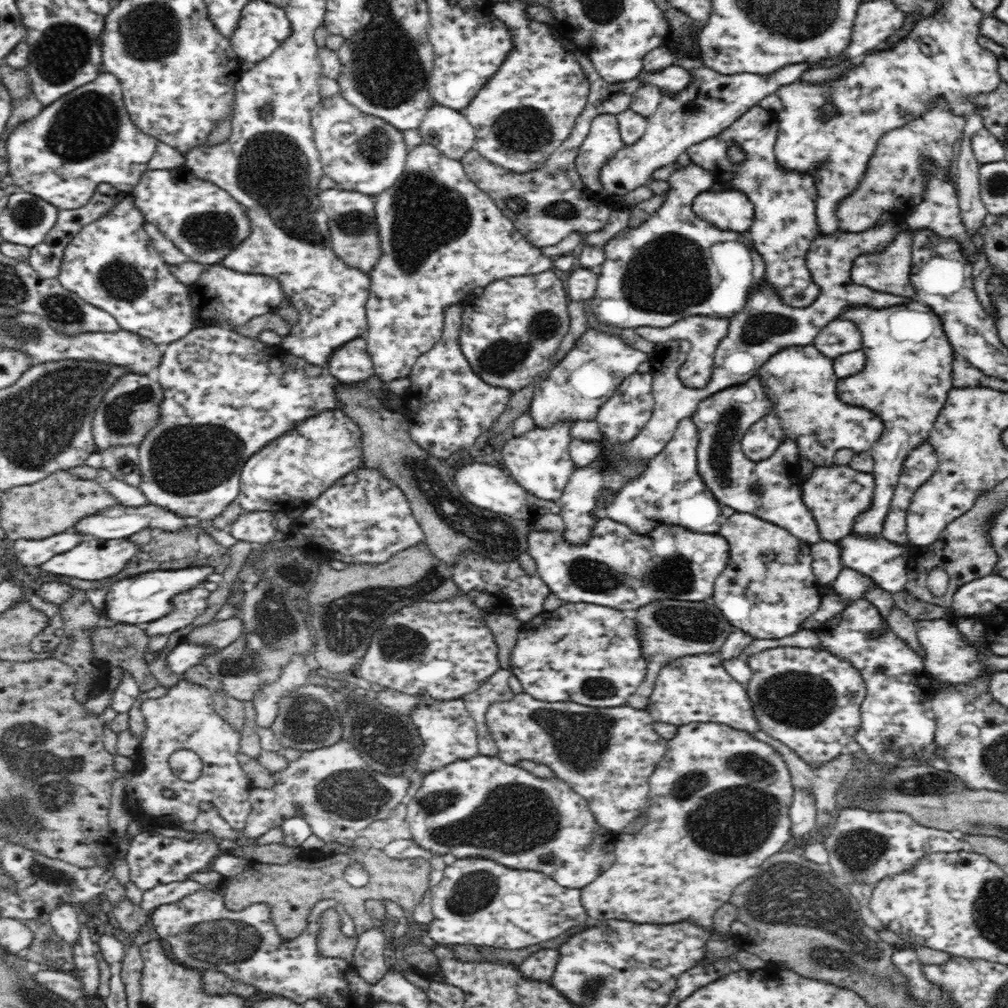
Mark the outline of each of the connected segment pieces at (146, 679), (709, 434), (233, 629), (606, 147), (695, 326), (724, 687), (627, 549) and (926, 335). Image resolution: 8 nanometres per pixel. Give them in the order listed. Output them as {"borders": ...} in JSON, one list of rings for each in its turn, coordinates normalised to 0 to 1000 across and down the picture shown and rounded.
{"borders":[[[[101,620],[91,627],[92,648],[95,653],[101,655],[106,661],[117,661],[127,666],[133,675],[138,679],[139,686],[147,686],[154,683],[157,676],[149,668],[143,653],[144,644],[149,637],[150,631],[147,627],[137,620],[113,620],[107,623]]],[[[751,373],[692,399],[688,411],[685,413],[692,424],[692,471],[714,500],[723,502],[730,509],[746,510],[775,522],[792,536],[807,541],[813,537],[814,530],[806,508],[800,506],[800,500],[796,498],[797,480],[794,478],[798,475],[795,474],[790,438],[778,438],[764,454],[752,458],[744,456],[735,448],[735,438],[742,425],[764,407],[766,400]]],[[[238,611],[220,615],[220,617],[211,617],[209,619],[198,621],[190,625],[185,632],[187,637],[203,637],[214,643],[224,643],[227,639],[234,637],[242,627],[242,616]]],[[[595,113],[587,118],[582,137],[575,147],[570,162],[572,170],[584,190],[604,195],[603,189],[593,180],[593,171],[601,159],[605,159],[620,143],[615,134],[612,115]]],[[[690,312],[690,313],[682,313],[673,319],[670,319],[667,323],[662,324],[648,324],[640,323],[629,326],[629,329],[649,339],[652,344],[664,340],[668,337],[680,337],[686,342],[681,357],[673,367],[673,374],[678,379],[678,383],[684,383],[685,385],[696,385],[702,375],[706,371],[706,363],[708,357],[708,351],[710,350],[712,340],[721,332],[723,326],[722,315],[708,315],[707,313],[700,313],[699,312]]],[[[696,647],[675,651],[657,661],[651,676],[641,700],[650,716],[672,721],[683,717],[709,716],[743,727],[752,723],[738,682],[720,667],[713,648]]],[[[601,513],[593,514],[593,516],[590,517],[587,526],[585,526],[585,534],[583,534],[581,538],[563,538],[556,529],[529,526],[525,530],[523,542],[524,551],[528,552],[528,555],[532,558],[533,572],[536,573],[545,582],[545,585],[550,588],[552,592],[556,593],[556,595],[562,598],[593,599],[614,606],[633,605],[635,601],[639,601],[639,599],[643,599],[643,597],[657,595],[659,593],[685,597],[706,596],[710,573],[720,564],[722,556],[724,555],[723,547],[724,543],[722,537],[713,528],[710,530],[690,530],[690,528],[685,528],[685,526],[677,526],[677,522],[655,522],[655,524],[651,524],[649,528],[645,527],[639,532],[639,530],[631,530],[620,520],[605,516]]],[[[909,298],[905,302],[889,303],[875,308],[859,304],[843,305],[833,313],[833,315],[845,318],[853,326],[856,335],[854,347],[859,353],[859,359],[851,371],[830,377],[829,392],[839,402],[863,407],[877,420],[872,437],[860,446],[867,455],[867,492],[865,492],[863,504],[847,516],[847,522],[845,522],[847,528],[843,526],[843,530],[873,534],[897,456],[903,446],[913,442],[917,437],[922,437],[923,427],[927,423],[929,414],[938,401],[942,386],[946,385],[944,360],[948,356],[948,351],[936,326],[934,315],[927,308],[915,304]]]]}

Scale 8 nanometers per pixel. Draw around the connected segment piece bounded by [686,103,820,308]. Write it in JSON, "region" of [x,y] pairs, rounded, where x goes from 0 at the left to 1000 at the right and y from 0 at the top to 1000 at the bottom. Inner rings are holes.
{"region":[[[756,102],[736,113],[729,123],[716,130],[710,137],[688,143],[681,152],[687,162],[700,170],[726,173],[726,183],[734,175],[734,188],[742,192],[742,196],[750,204],[747,222],[742,229],[747,244],[759,260],[758,277],[771,288],[779,302],[798,306],[808,296],[812,296],[813,290],[812,283],[806,279],[806,273],[798,257],[804,240],[813,232],[809,214],[810,184],[806,174],[780,169],[772,163],[769,155],[772,133],[774,130],[771,112],[759,109]],[[727,144],[734,145],[742,156],[735,164],[728,164],[722,160],[720,150]]]}

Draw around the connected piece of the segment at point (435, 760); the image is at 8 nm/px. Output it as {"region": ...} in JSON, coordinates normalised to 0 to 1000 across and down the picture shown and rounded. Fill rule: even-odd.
{"region":[[[431,695],[426,698],[411,700],[405,710],[409,713],[417,733],[419,733],[419,746],[411,756],[411,765],[426,767],[437,764],[453,754],[474,750],[474,729],[470,713],[466,710],[460,695]]]}

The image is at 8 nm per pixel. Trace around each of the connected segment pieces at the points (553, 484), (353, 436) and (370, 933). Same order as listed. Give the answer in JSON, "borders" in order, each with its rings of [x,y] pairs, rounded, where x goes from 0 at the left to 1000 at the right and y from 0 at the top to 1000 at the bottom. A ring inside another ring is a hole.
{"borders":[[[[562,415],[562,417],[548,419],[548,423],[544,425],[531,423],[516,433],[510,431],[496,443],[499,460],[506,466],[507,472],[516,482],[534,494],[554,497],[565,471],[571,465],[564,449],[567,421],[569,421],[568,417]]],[[[339,406],[318,409],[271,437],[242,460],[234,497],[242,507],[266,506],[272,509],[303,505],[334,476],[351,468],[359,457],[359,426]]],[[[371,917],[353,932],[355,937],[351,943],[349,958],[365,977],[377,974],[384,965],[381,955],[380,923]]]]}

